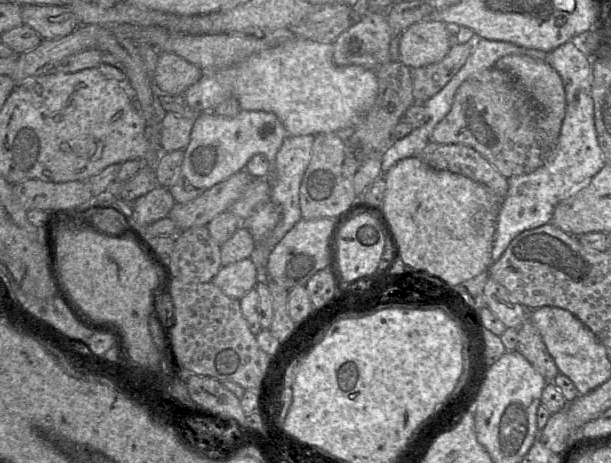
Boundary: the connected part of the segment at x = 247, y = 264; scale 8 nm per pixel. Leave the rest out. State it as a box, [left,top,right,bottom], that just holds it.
[211,257,258,299]

